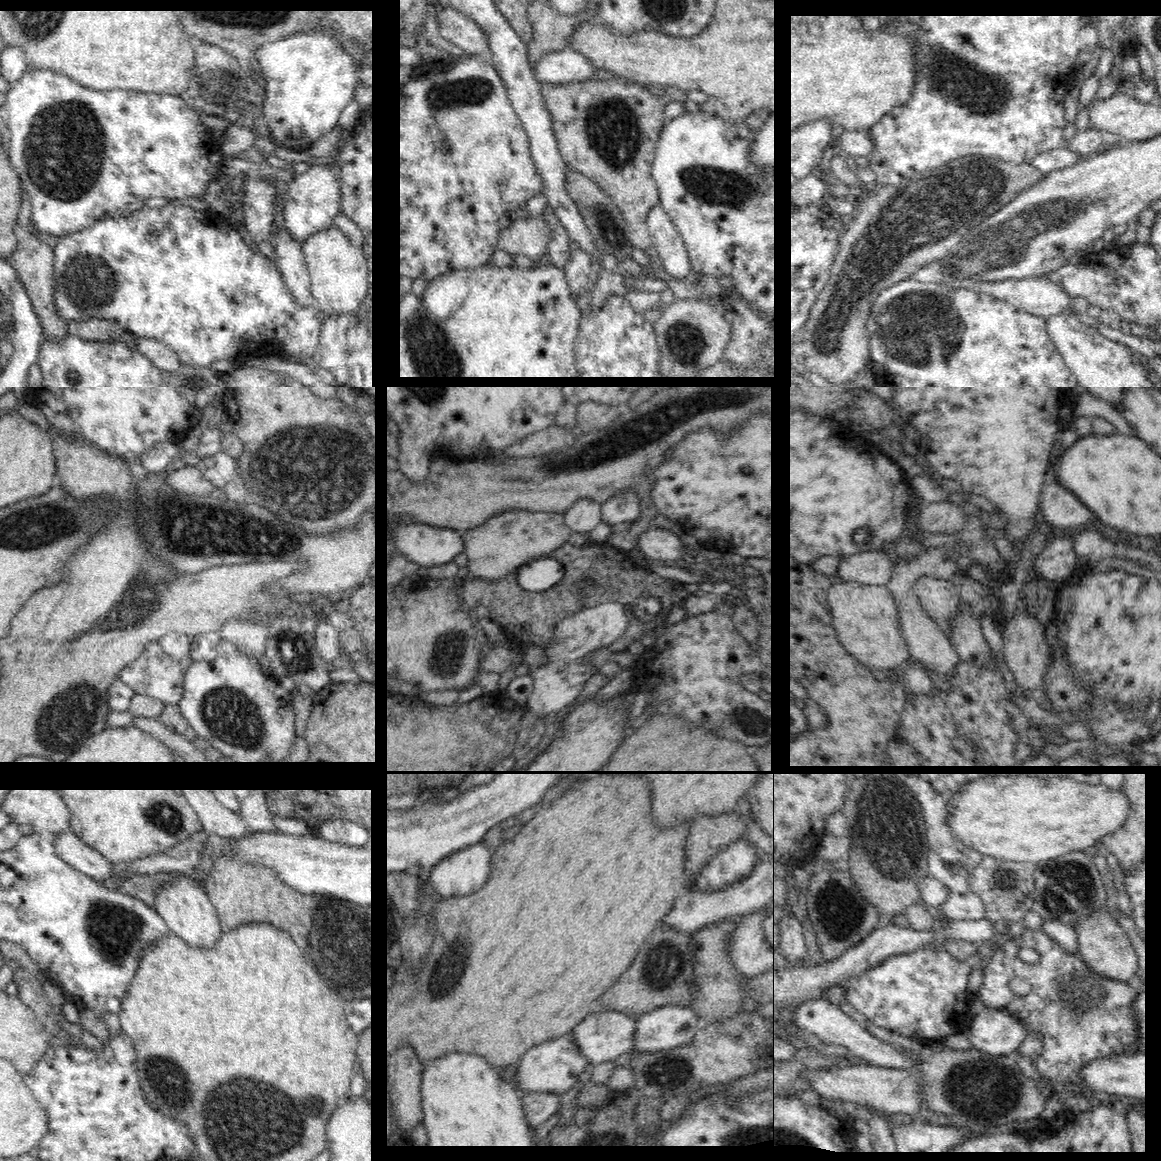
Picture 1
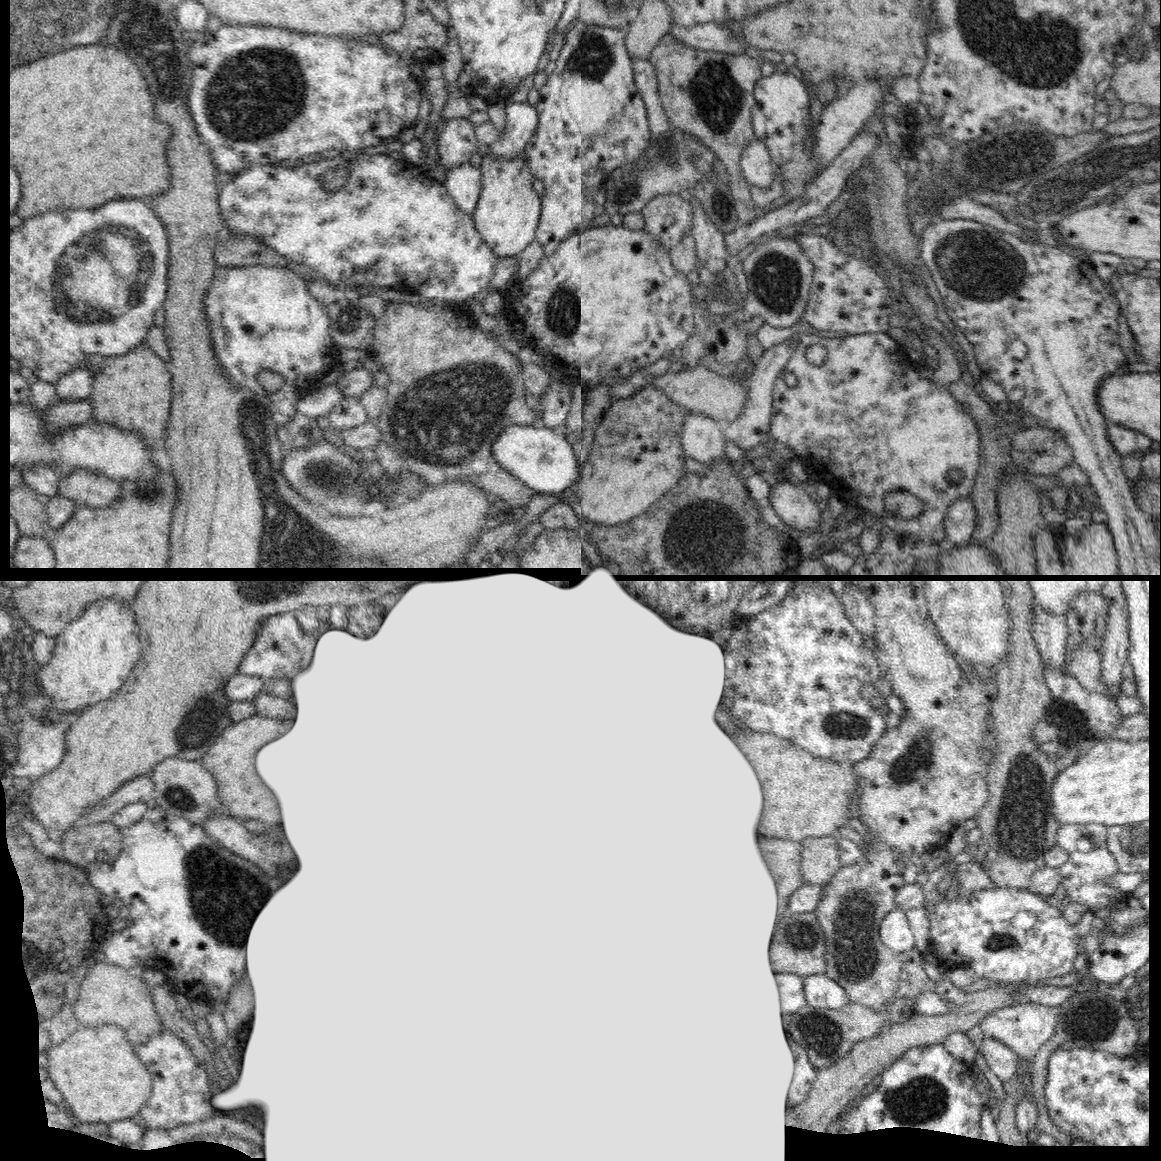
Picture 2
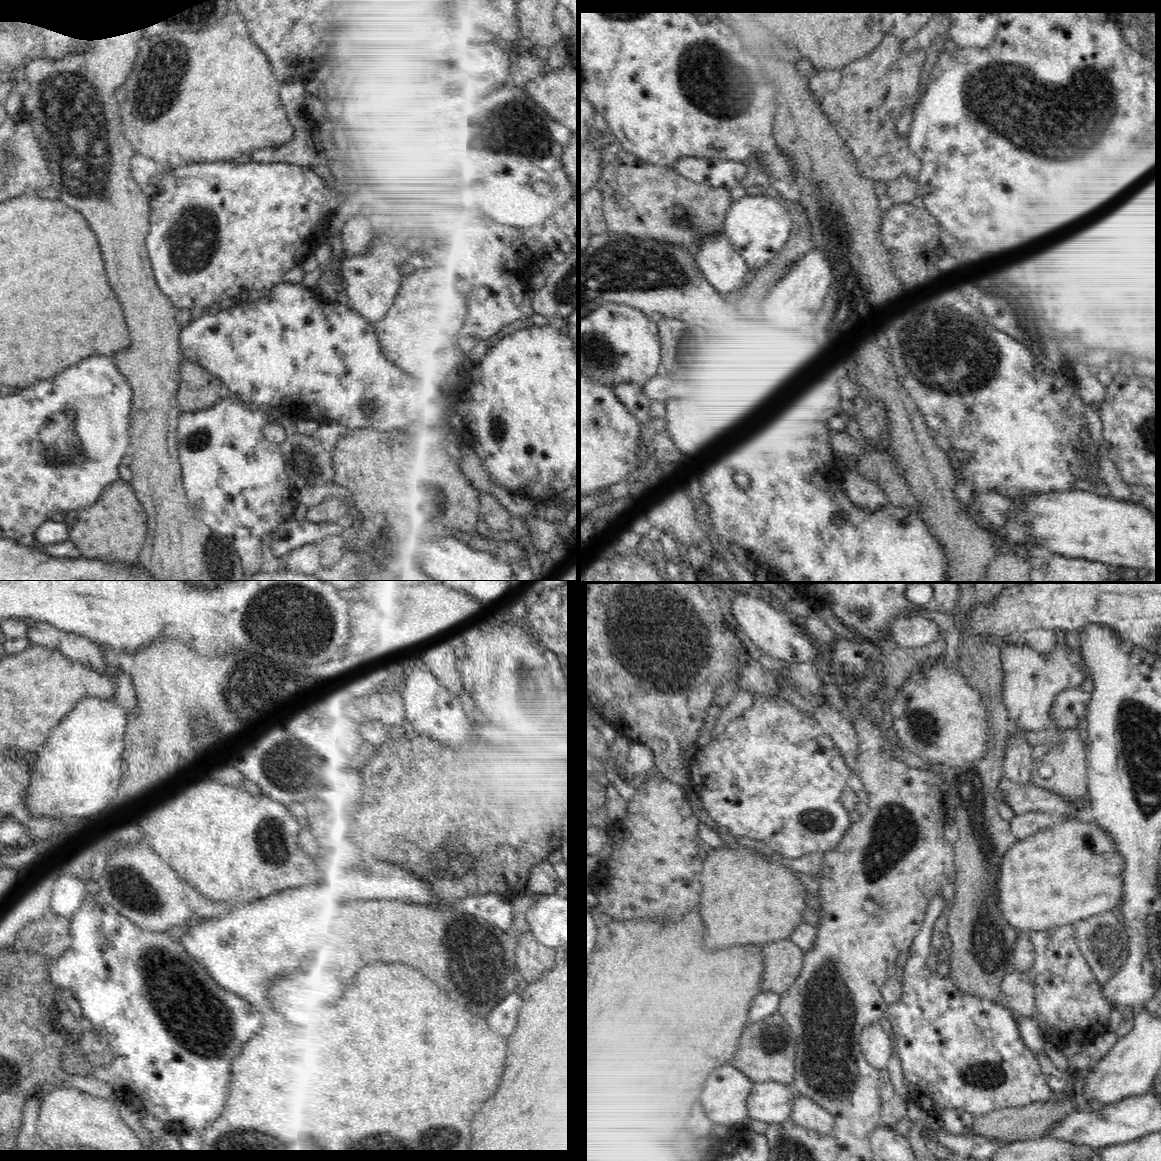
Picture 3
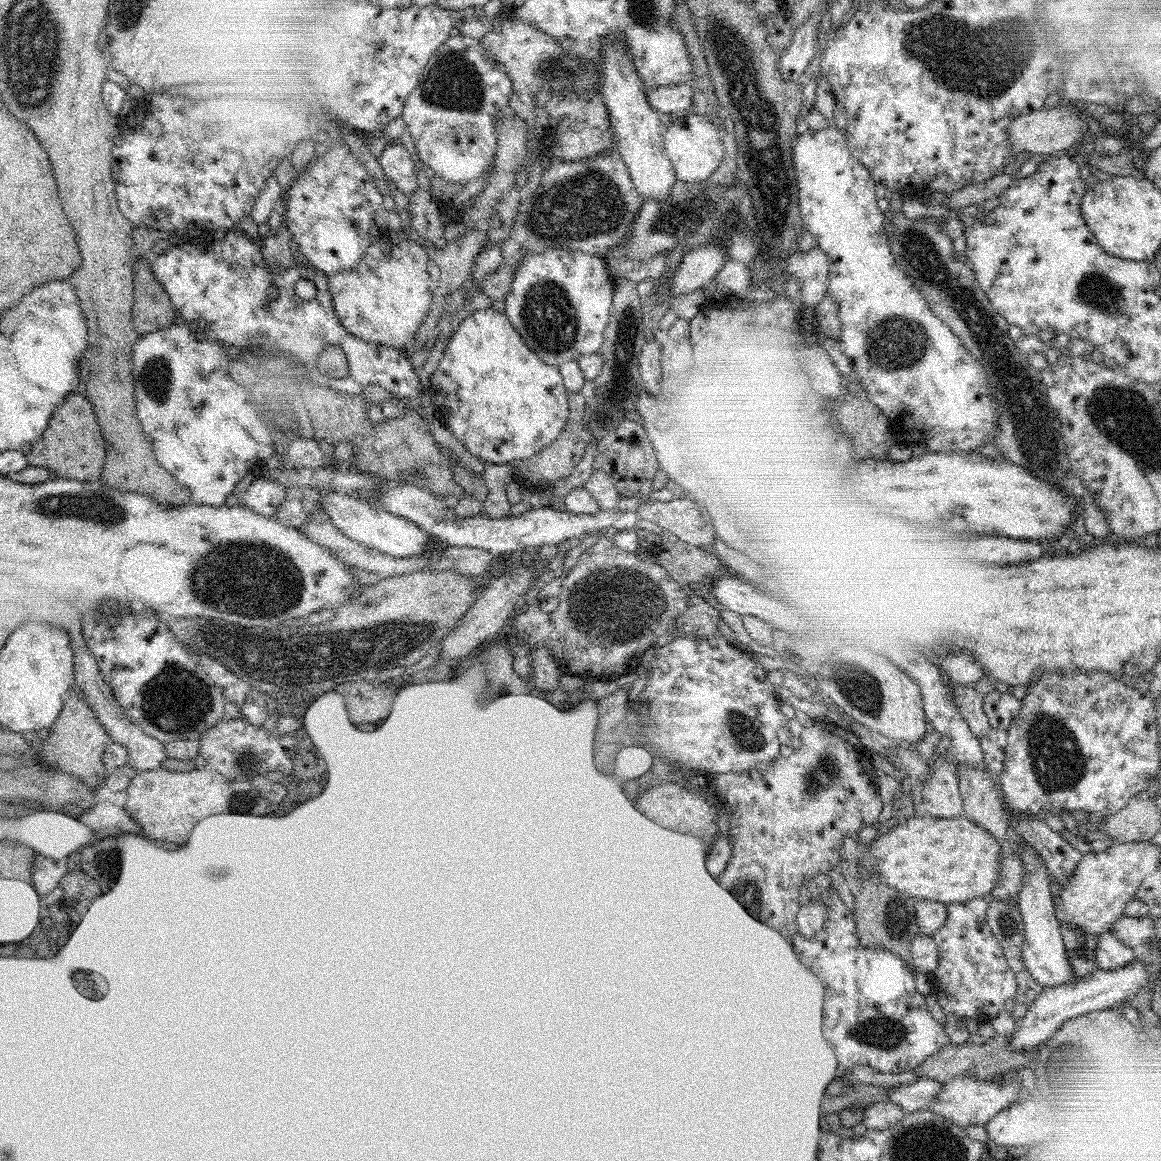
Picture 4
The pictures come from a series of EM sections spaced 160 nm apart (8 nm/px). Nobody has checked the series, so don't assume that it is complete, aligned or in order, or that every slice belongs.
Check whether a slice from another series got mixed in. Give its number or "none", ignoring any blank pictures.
none

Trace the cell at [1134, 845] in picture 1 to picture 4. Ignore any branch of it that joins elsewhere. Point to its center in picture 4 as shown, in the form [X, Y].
[1140, 819]

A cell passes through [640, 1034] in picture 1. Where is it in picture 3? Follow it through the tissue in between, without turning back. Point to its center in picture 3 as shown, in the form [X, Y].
[807, 1114]

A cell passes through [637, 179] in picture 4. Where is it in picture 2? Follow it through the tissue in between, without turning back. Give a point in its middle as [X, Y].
[757, 166]

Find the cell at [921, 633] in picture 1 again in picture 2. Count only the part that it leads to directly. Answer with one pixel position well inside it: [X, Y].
[1052, 636]

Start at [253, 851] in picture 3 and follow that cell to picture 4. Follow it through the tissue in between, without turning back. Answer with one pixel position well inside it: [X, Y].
[201, 809]

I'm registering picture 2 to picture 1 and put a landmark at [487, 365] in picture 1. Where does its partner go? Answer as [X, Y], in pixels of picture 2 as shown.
[602, 306]

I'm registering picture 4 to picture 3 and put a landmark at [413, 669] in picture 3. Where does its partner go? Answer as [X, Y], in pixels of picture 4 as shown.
[389, 689]

